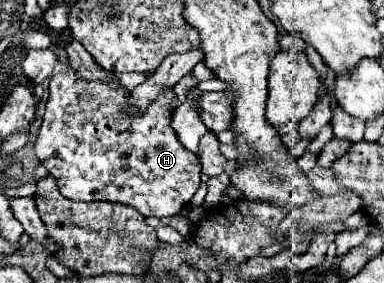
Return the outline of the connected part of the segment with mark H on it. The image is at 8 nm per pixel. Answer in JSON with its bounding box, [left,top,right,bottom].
[35,69,201,217]

